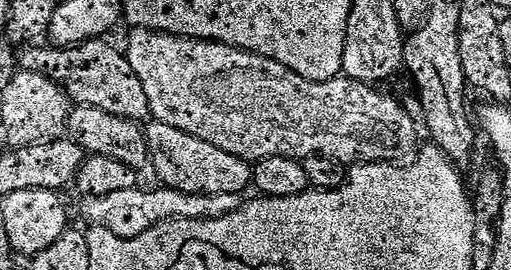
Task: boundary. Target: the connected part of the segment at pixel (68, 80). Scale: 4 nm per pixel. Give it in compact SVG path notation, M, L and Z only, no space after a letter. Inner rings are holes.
M106 39L89 40L69 48L58 48L49 44L33 44L18 55L22 71L41 73L49 77L68 93L72 103L90 106L125 117L136 122L144 121L150 115L141 80L134 73L126 55L107 44Z

